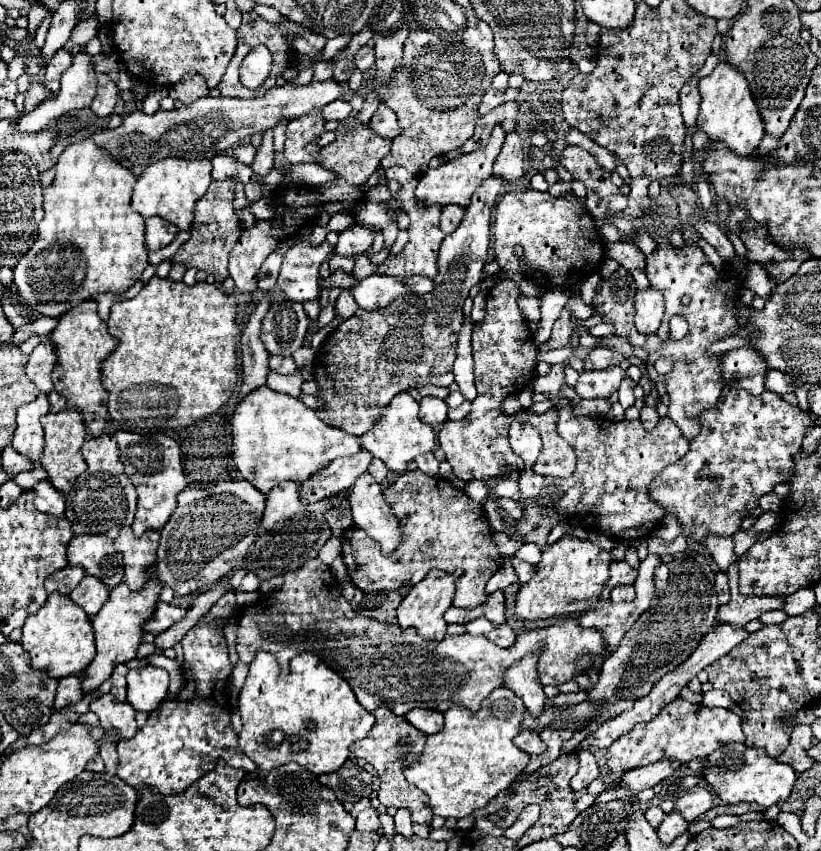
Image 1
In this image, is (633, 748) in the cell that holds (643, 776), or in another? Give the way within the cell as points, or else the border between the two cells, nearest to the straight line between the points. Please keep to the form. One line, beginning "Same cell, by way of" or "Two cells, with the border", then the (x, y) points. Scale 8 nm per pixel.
Two cells, with the border (607, 786), (614, 787), (632, 769), (657, 763), (667, 757), (674, 758)

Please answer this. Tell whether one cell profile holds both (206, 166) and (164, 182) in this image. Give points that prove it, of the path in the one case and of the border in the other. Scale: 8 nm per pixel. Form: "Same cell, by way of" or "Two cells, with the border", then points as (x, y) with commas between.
Same cell, by way of (171, 178)

